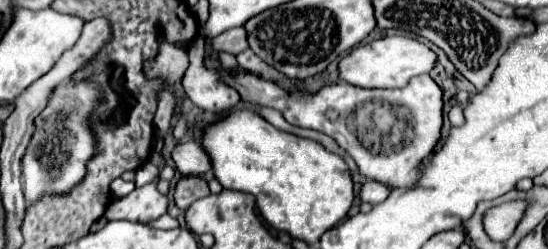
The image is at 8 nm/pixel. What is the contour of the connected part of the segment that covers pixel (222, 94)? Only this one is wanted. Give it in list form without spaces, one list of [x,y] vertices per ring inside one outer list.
[[[195,38],[188,47],[189,67],[184,73],[182,85],[186,95],[202,109],[224,113],[236,107],[238,95],[236,89],[228,87],[220,81],[220,74],[215,70],[204,67],[203,58],[206,54],[206,41],[203,38]]]

